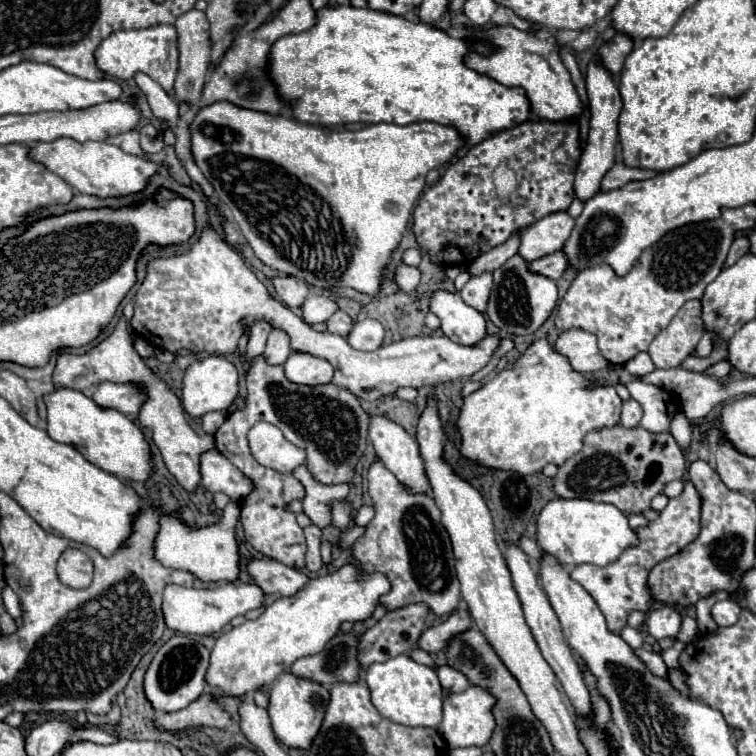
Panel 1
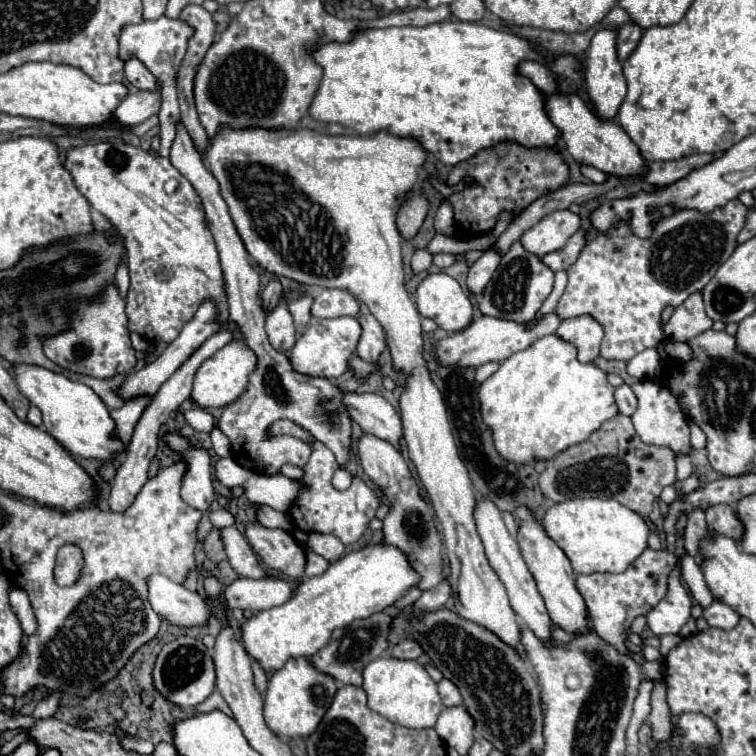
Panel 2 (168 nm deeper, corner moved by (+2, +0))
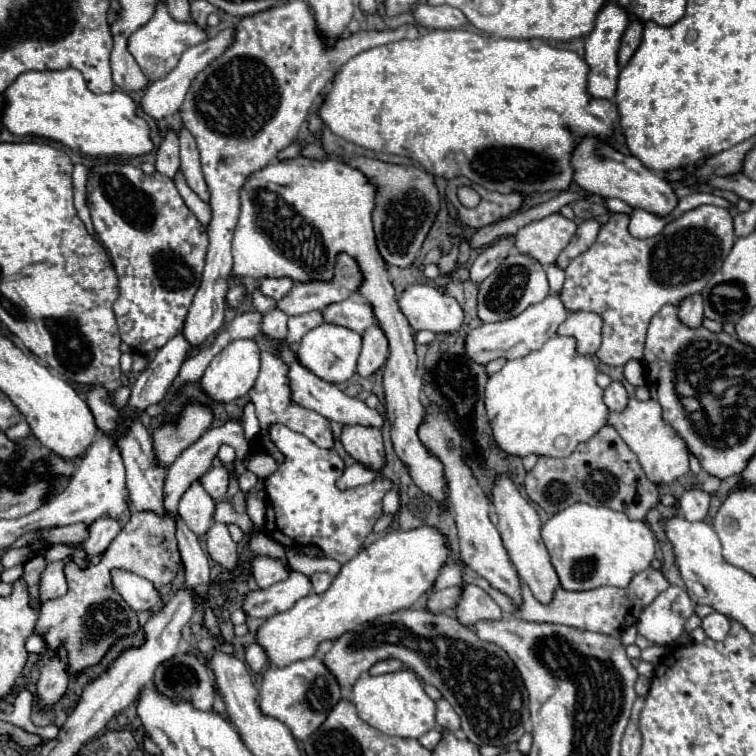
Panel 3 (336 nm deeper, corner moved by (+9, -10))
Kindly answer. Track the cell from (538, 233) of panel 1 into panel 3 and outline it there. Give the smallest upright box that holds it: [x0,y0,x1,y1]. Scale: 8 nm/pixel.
[517,214,577,266]

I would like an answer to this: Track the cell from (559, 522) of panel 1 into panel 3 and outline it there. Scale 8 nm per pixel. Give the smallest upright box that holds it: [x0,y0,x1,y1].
[541,502,657,592]

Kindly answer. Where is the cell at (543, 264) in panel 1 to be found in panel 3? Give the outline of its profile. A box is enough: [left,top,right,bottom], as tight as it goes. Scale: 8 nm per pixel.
[557,220,599,268]

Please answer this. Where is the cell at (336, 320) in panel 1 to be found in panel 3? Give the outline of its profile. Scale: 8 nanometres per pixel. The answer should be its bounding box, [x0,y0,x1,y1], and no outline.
[297,322,361,384]

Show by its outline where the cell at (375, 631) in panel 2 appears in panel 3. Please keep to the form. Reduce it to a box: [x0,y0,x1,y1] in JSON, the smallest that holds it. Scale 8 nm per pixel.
[323,608,529,746]

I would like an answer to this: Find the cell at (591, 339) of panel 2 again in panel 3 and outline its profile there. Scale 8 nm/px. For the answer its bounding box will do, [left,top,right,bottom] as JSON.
[557,310,603,356]

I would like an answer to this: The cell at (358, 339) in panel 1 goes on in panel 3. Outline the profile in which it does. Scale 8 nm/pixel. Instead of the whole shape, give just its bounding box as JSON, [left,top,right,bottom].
[357,326,389,376]

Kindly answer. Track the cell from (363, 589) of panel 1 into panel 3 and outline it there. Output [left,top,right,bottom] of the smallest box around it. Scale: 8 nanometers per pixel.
[257,526,451,666]

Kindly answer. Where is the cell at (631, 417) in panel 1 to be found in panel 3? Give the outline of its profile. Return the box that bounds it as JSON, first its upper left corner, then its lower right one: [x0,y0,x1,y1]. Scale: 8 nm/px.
[605,382,627,412]

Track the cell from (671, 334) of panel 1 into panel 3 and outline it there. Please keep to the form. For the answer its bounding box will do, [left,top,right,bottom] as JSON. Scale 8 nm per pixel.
[679,294,703,328]

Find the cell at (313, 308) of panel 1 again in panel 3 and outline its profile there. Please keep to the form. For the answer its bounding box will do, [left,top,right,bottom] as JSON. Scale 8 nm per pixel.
[323,298,379,334]

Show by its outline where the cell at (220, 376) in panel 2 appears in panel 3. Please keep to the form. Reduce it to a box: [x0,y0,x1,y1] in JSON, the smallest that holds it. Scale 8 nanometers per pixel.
[201,338,261,402]

